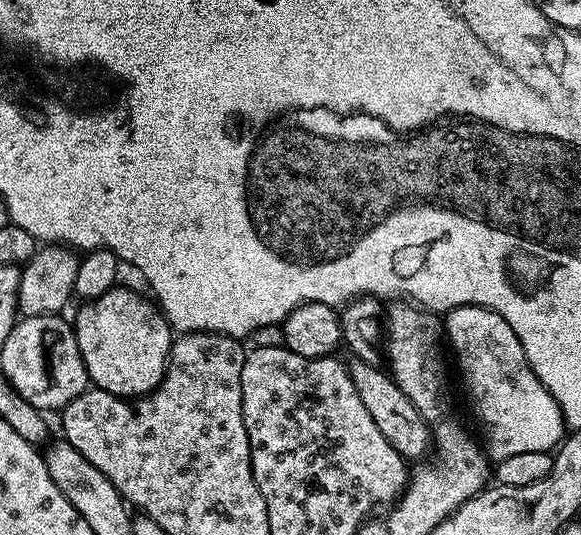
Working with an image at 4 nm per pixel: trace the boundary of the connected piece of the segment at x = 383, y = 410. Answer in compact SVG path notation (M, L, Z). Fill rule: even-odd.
M355 360L349 362L348 368L352 384L356 387L356 395L360 395L364 408L368 410L368 415L372 415L380 435L388 439L388 443L400 456L407 459L425 458L422 456L426 452L429 454L432 449L432 430L426 424L423 410L416 408L414 401L408 399L404 391L400 391L400 387L385 368Z

